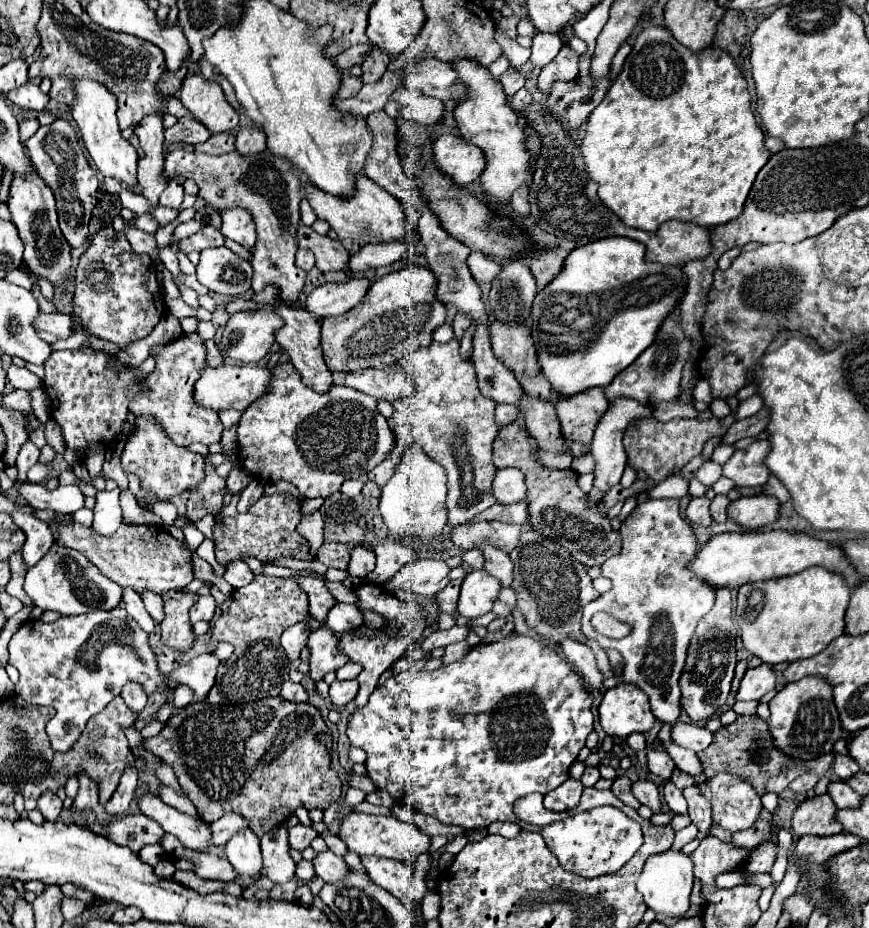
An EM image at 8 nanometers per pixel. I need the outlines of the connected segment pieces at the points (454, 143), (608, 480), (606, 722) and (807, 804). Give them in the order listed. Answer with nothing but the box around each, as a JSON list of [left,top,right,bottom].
[[432,134,486,184],[590,398,652,494],[598,682,656,738],[792,794,840,836]]

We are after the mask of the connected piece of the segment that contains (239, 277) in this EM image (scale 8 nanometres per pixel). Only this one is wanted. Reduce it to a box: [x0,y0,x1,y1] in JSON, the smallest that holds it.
[196,246,252,298]

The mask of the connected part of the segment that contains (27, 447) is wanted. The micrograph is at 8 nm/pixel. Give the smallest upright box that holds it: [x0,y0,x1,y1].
[16,442,40,482]

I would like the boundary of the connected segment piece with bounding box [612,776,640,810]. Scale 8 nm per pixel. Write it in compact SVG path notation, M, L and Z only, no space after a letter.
M618 776L616 780L614 780L614 784L612 784L612 792L626 804L626 806L630 806L630 808L640 808L640 802L632 796L632 792L630 792L630 780L626 778L626 776Z

